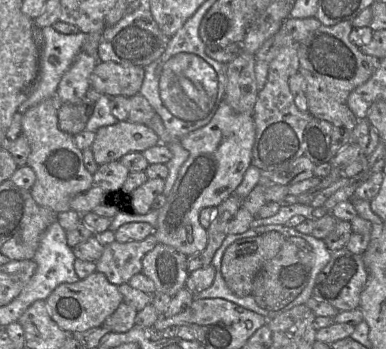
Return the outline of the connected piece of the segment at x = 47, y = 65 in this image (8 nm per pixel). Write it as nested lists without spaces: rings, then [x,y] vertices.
[[[47,26],[42,31],[44,43],[39,80],[32,94],[18,106],[17,111],[21,114],[45,99],[56,97],[63,74],[70,68],[88,37],[81,31],[73,35],[62,34],[53,26]]]

